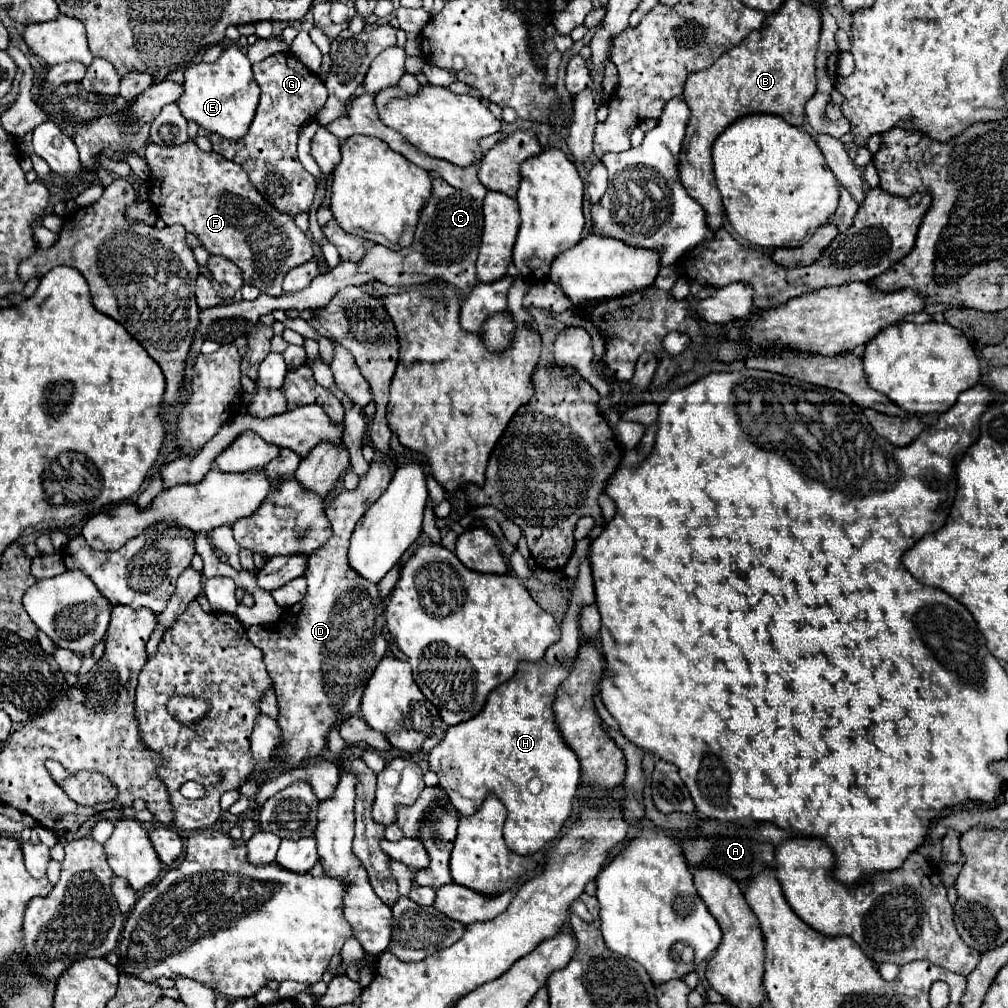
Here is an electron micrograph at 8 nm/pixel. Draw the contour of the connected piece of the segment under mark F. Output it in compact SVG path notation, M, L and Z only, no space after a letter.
M187 141L179 147L159 147L155 143L147 145L145 149L145 161L149 163L153 171L153 193L151 203L157 211L157 215L163 219L165 225L183 225L187 233L193 233L199 237L201 245L213 253L227 257L235 265L239 265L243 283L251 283L259 287L265 295L279 297L281 295L281 283L289 269L299 267L313 259L315 249L313 241L307 239L303 231L295 225L293 217L281 211L275 211L255 189L255 185L249 181L247 173L241 169L241 165L225 159L219 153L205 153L201 151L193 141Z

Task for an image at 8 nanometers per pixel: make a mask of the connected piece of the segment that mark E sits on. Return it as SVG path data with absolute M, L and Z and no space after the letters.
M237 45L227 47L215 63L191 65L185 71L185 93L177 101L181 115L187 121L197 123L207 133L217 133L225 139L241 139L249 131L259 103L259 85L253 79L251 63Z

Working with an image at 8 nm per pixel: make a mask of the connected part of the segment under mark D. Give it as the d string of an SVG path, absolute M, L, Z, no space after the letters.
M383 457L373 461L369 473L359 479L359 487L355 491L343 489L325 509L333 535L315 555L309 555L305 571L309 583L307 595L291 609L291 619L287 615L281 617L273 631L271 625L247 627L249 641L263 651L265 667L277 695L277 725L283 739L277 769L299 767L303 761L321 755L329 729L337 721L357 713L367 681L387 653L387 641L383 637L385 605L379 599L377 585L365 581L349 567L347 549L357 521L387 489L391 467L395 471L395 463Z

